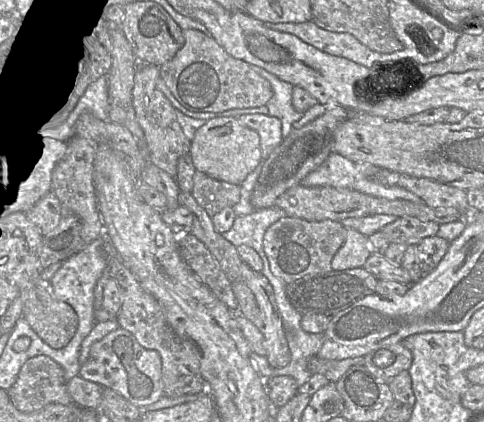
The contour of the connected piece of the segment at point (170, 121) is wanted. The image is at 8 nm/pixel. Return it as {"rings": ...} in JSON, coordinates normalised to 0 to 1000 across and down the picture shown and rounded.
{"rings":[[[295,152],[283,161],[273,213],[273,254],[298,313],[312,386],[362,422],[368,379],[374,370],[390,365],[395,334],[382,322],[366,284],[362,256],[322,204],[322,190],[331,182],[329,159]]]}

